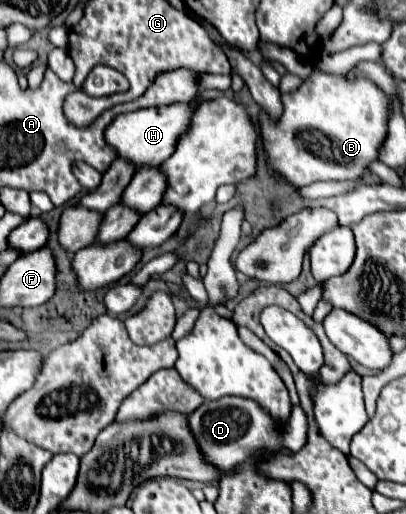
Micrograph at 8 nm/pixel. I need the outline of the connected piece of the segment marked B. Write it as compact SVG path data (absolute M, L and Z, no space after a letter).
M314 70L314 74L296 92L282 94L282 104L284 112L278 120L272 120L264 110L260 110L258 116L266 166L278 178L292 186L308 186L318 180L354 180L368 172L366 164L376 160L376 150L386 138L386 122L390 116L388 98L370 80L358 78L348 82L346 76L332 76Z

